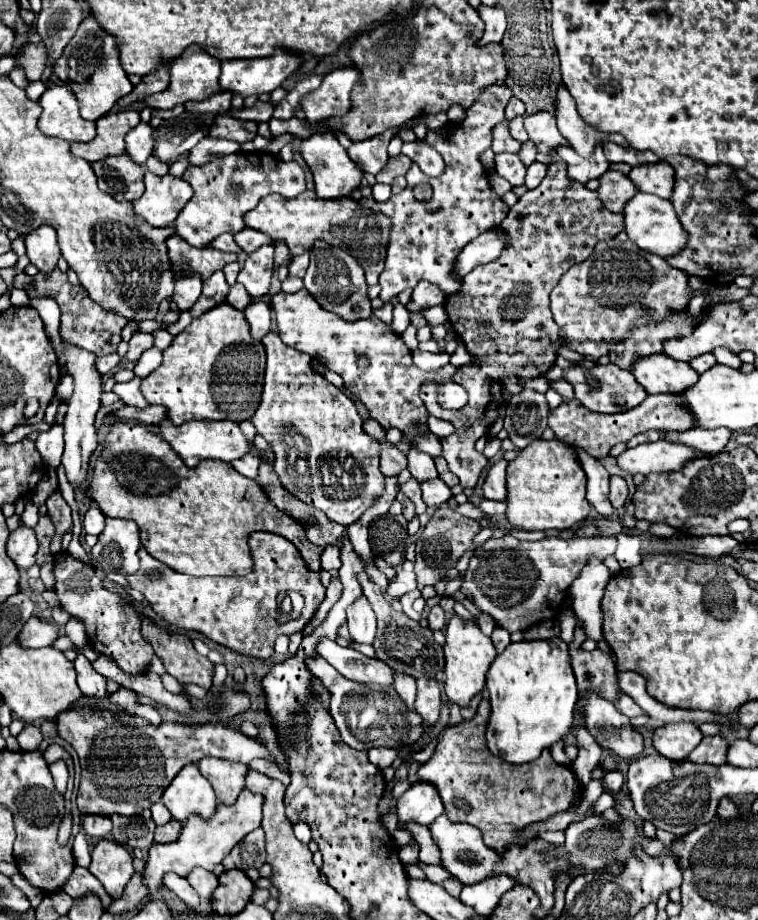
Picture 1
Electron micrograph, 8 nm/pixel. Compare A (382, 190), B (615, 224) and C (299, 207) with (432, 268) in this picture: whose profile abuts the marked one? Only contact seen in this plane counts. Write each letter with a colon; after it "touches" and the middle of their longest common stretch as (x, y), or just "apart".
A: touches (381, 202)
B: touches (458, 290)
C: touches (388, 234)

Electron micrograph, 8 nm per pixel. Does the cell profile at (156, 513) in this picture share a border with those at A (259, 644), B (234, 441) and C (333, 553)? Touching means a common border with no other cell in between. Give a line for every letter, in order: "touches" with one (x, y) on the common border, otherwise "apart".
A: touches (233, 575)
B: touches (183, 460)
C: touches (321, 557)

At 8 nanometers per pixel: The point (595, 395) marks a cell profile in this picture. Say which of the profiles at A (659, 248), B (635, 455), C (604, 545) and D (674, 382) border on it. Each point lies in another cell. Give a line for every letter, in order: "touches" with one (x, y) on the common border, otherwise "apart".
A: apart
B: apart
C: apart
D: touches (638, 382)

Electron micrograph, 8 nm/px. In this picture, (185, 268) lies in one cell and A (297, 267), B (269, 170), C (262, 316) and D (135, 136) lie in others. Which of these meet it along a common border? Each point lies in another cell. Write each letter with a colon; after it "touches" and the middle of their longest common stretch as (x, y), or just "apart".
A: apart
B: touches (186, 240)
C: apart
D: apart

